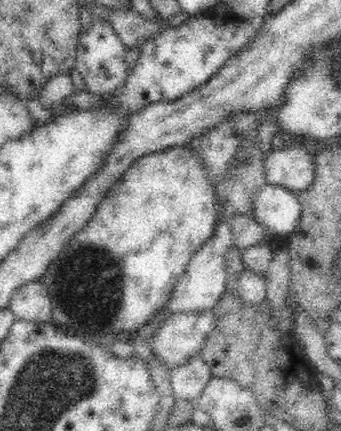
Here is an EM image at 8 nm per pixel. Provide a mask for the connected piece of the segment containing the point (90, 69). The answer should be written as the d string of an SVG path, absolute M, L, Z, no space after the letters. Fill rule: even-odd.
M96 22L88 32L82 30L82 36L78 38L76 70L86 82L86 88L90 94L112 92L114 88L120 88L120 84L126 82L126 64L124 64L126 50L128 48L116 38L114 28L108 22Z

